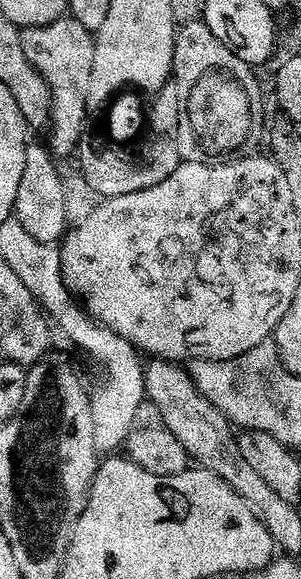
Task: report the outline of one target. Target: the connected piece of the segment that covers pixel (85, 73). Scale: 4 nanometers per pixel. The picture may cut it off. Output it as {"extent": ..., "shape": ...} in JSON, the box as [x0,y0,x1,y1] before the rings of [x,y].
{"extent":[22,16,96,160],"shape":[[[69,16],[47,26],[31,26],[22,30],[24,56],[28,56],[28,64],[44,76],[52,92],[48,149],[58,160],[77,155],[83,135],[88,130],[86,114],[91,113],[88,87],[92,84],[92,60],[96,60],[94,39],[95,35],[90,34],[84,24],[76,24],[76,20]]]}

